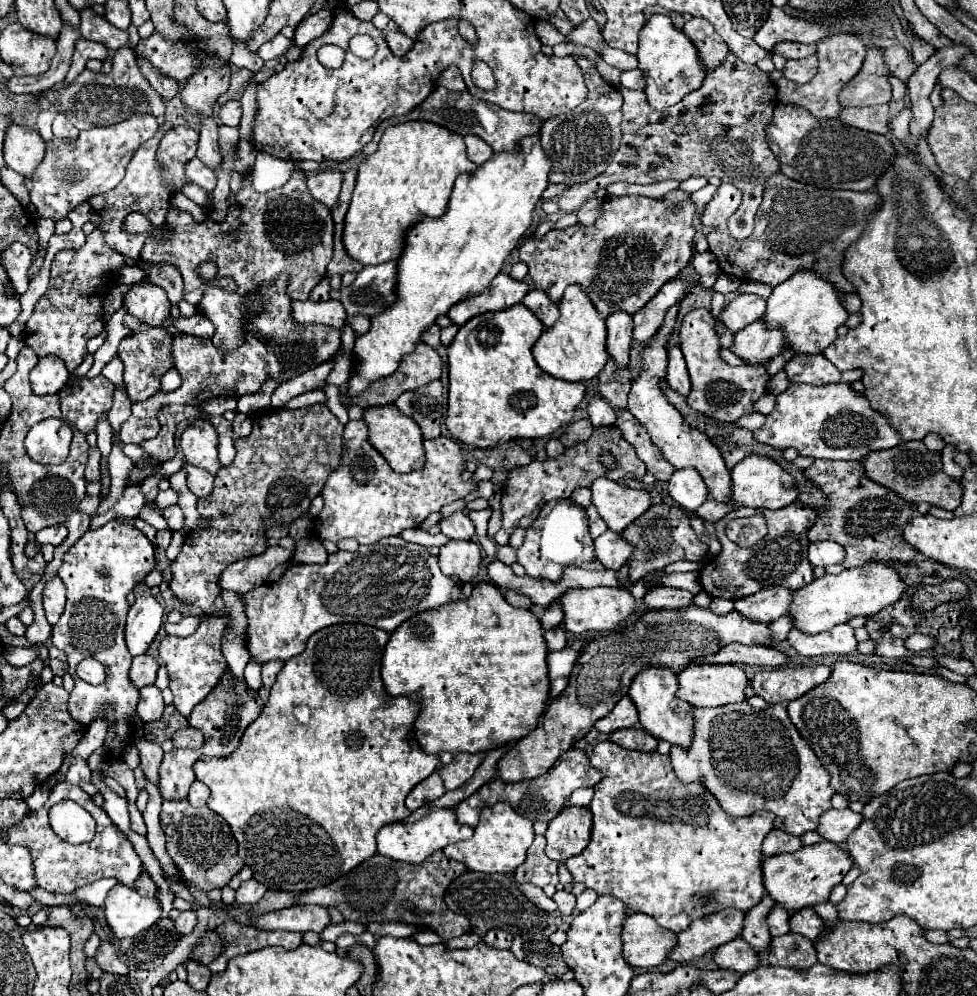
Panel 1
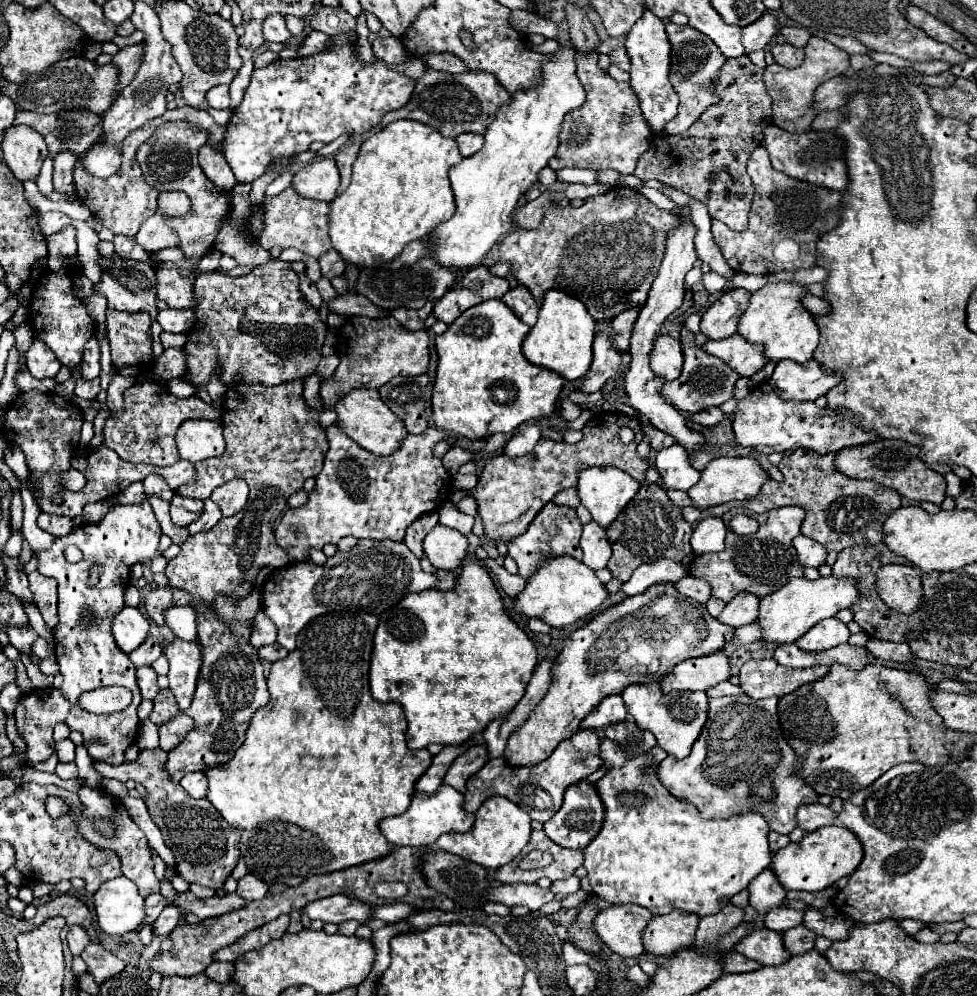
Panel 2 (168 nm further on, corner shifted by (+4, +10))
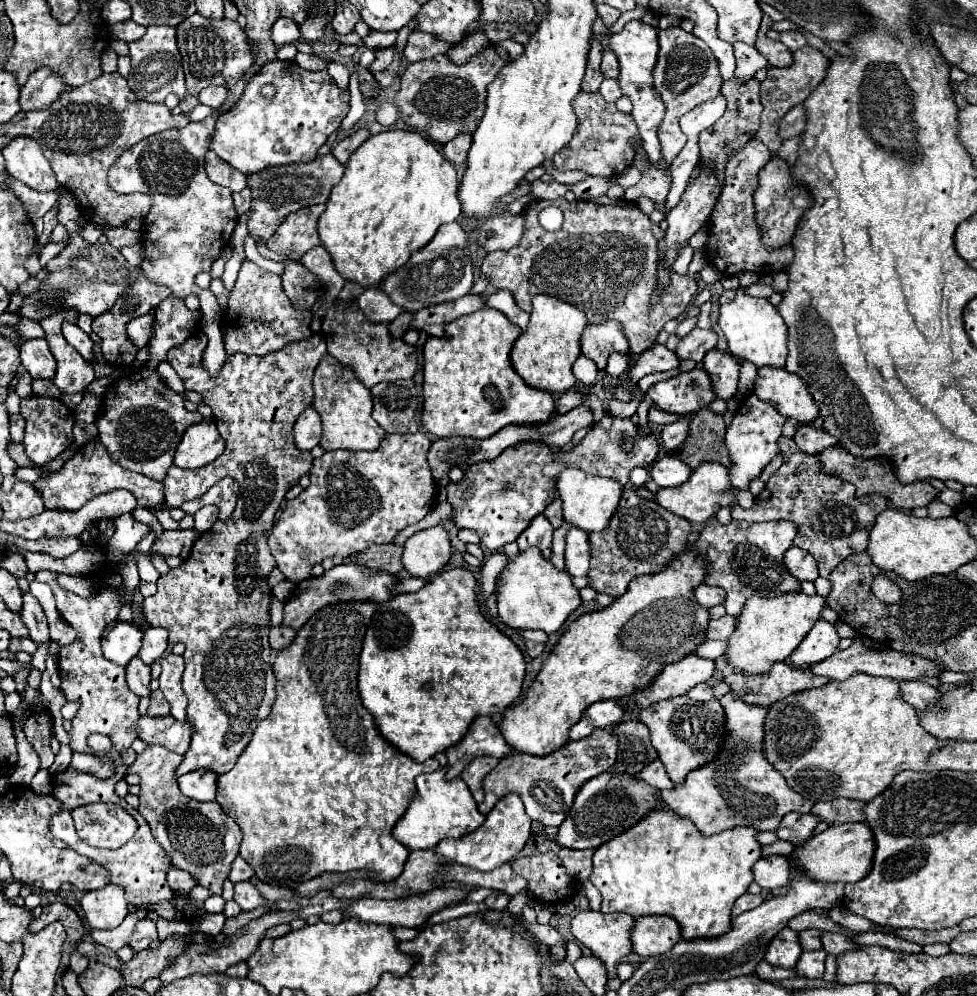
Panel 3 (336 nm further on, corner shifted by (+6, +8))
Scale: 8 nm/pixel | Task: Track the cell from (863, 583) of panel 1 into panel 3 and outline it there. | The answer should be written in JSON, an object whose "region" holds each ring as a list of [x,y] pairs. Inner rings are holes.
{"region":[[[789,592],[777,598],[751,596],[751,600],[743,606],[743,612],[737,616],[735,632],[727,638],[727,650],[723,654],[727,664],[739,672],[763,674],[771,668],[771,664],[787,660],[807,636],[809,628],[819,620],[823,606],[825,600],[819,594],[807,596],[803,592]]]}

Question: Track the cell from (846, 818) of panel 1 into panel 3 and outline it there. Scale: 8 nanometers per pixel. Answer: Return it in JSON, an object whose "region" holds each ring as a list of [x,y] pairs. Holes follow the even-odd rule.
{"region":[[[789,812],[783,822],[779,822],[779,828],[775,830],[779,840],[787,840],[793,846],[803,844],[813,834],[813,828],[819,824],[819,820],[813,814],[799,814]]]}

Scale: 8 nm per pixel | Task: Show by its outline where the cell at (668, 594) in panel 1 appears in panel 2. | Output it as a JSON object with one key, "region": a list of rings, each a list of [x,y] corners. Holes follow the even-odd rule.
{"region":[[[693,576],[681,578],[681,580],[675,584],[675,588],[677,588],[677,592],[681,592],[681,594],[685,594],[685,596],[689,596],[689,598],[701,602],[701,604],[705,604],[707,598],[711,596],[709,584],[703,582],[703,580],[699,580],[699,578],[693,578]]]}

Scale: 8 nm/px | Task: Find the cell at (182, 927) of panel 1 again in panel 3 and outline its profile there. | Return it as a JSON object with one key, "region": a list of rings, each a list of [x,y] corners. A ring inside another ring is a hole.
{"region":[[[143,918],[135,924],[135,930],[129,938],[129,948],[131,950],[143,950],[143,948],[149,948],[149,944],[157,938],[157,930],[155,930],[155,922],[149,920],[149,918]]]}

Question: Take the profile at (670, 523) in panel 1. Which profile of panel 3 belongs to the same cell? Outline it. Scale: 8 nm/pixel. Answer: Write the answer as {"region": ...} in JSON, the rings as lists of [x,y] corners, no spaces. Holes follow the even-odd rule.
{"region":[[[625,488],[619,500],[619,508],[609,520],[607,528],[589,534],[591,546],[591,568],[587,572],[589,586],[597,592],[619,598],[625,594],[629,582],[643,574],[659,572],[677,554],[687,548],[687,538],[691,534],[691,524],[663,510],[651,498],[639,498],[635,490]]]}

